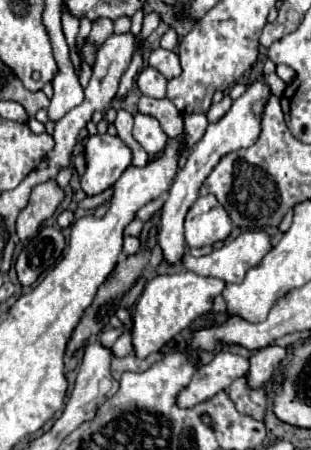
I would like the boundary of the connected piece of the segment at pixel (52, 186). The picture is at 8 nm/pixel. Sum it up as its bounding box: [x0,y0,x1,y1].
[17,180,65,240]

